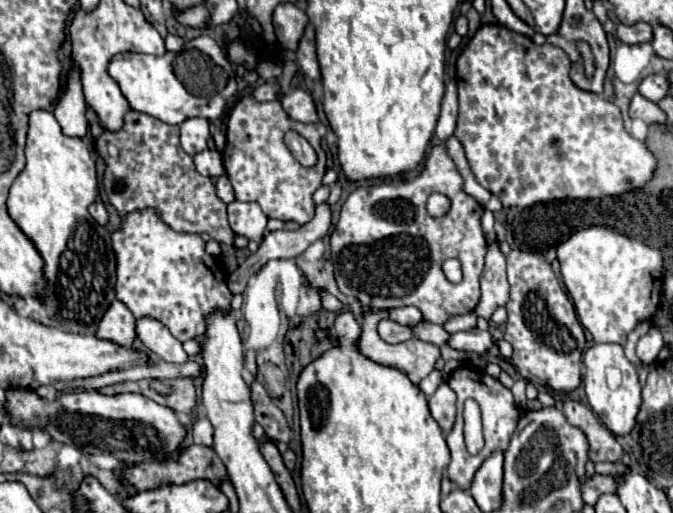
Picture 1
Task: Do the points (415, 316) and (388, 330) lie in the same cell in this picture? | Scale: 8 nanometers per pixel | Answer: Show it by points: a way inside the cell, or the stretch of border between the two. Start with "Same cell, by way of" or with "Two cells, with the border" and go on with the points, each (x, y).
Two cells, with the border (388, 319), (394, 320), (395, 322), (402, 324), (403, 326), (412, 327)

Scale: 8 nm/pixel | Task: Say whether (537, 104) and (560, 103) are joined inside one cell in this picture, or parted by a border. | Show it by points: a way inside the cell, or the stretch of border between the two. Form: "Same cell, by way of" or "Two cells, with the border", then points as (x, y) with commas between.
Same cell, by way of (541, 107)

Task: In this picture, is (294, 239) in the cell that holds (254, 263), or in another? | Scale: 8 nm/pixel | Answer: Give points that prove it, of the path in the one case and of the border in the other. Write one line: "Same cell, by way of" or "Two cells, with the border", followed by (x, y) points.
Same cell, by way of (274, 252)

